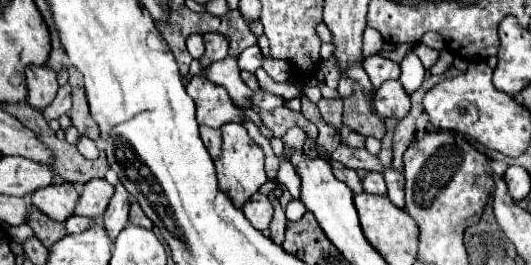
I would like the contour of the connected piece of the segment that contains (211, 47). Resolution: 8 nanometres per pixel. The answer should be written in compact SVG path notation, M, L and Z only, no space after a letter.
M204 34L204 44L206 44L206 52L200 58L200 64L204 68L208 68L212 62L222 60L228 56L228 40L220 34Z

